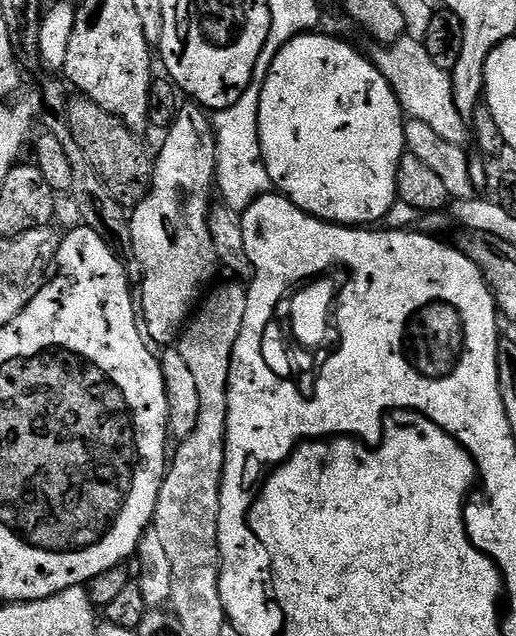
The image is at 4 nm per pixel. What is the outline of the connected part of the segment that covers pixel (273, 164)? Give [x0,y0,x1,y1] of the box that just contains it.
[258,30,406,226]

